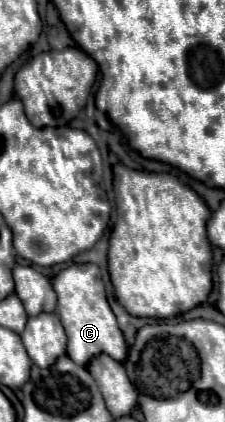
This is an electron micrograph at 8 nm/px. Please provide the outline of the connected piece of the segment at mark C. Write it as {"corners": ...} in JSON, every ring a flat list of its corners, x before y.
{"corners":[[93,263,69,265,53,279,53,289,57,293,57,313,67,331,67,355,81,367,87,367,89,361,101,353,111,355,115,361,123,363,127,359,127,343,117,325,117,319,107,303,105,285,101,281,101,271]]}

